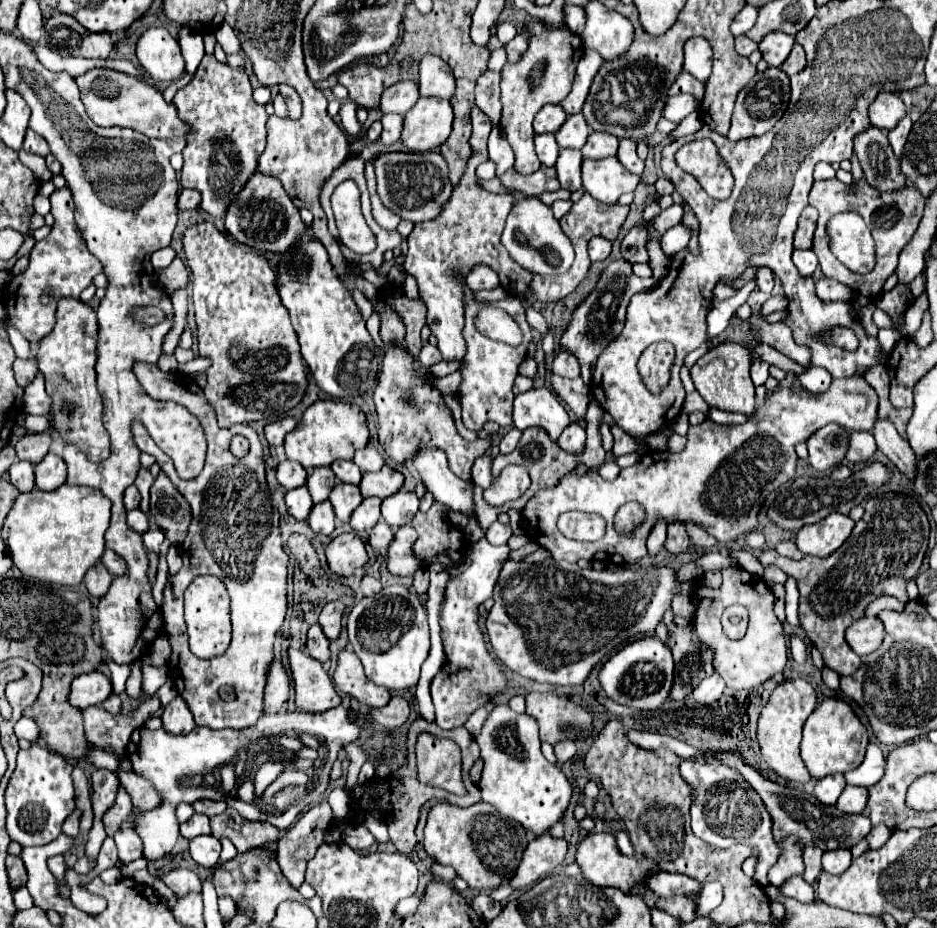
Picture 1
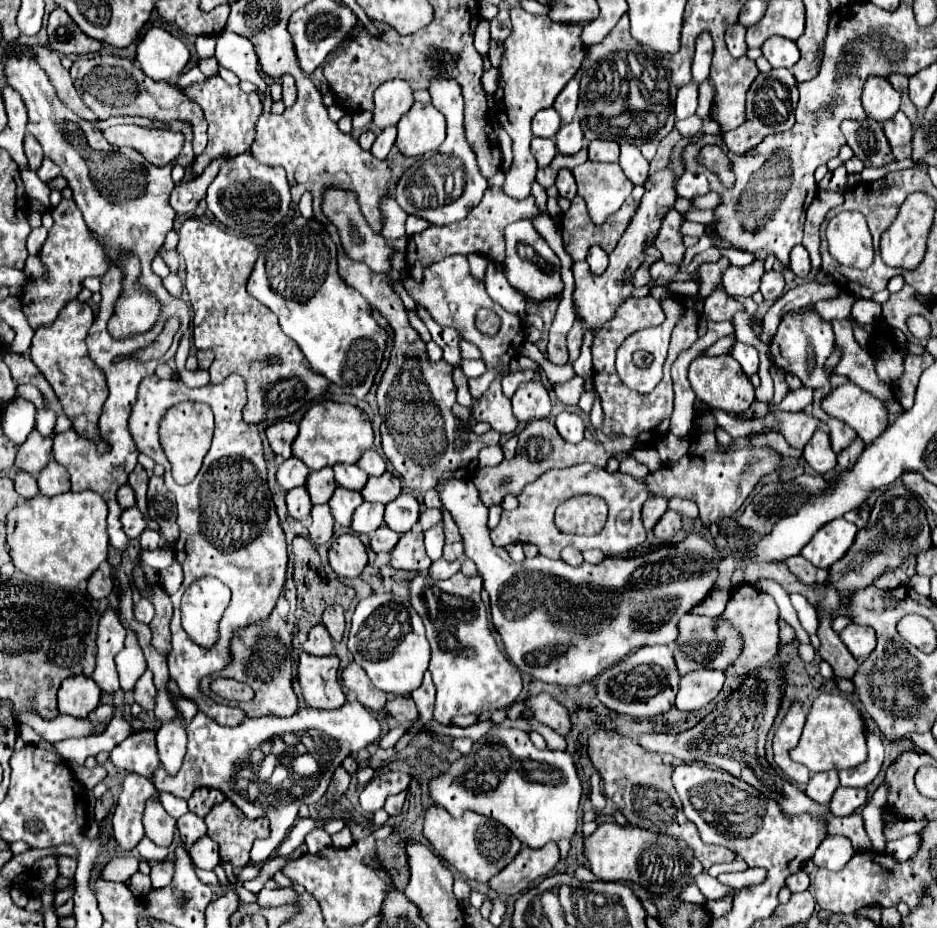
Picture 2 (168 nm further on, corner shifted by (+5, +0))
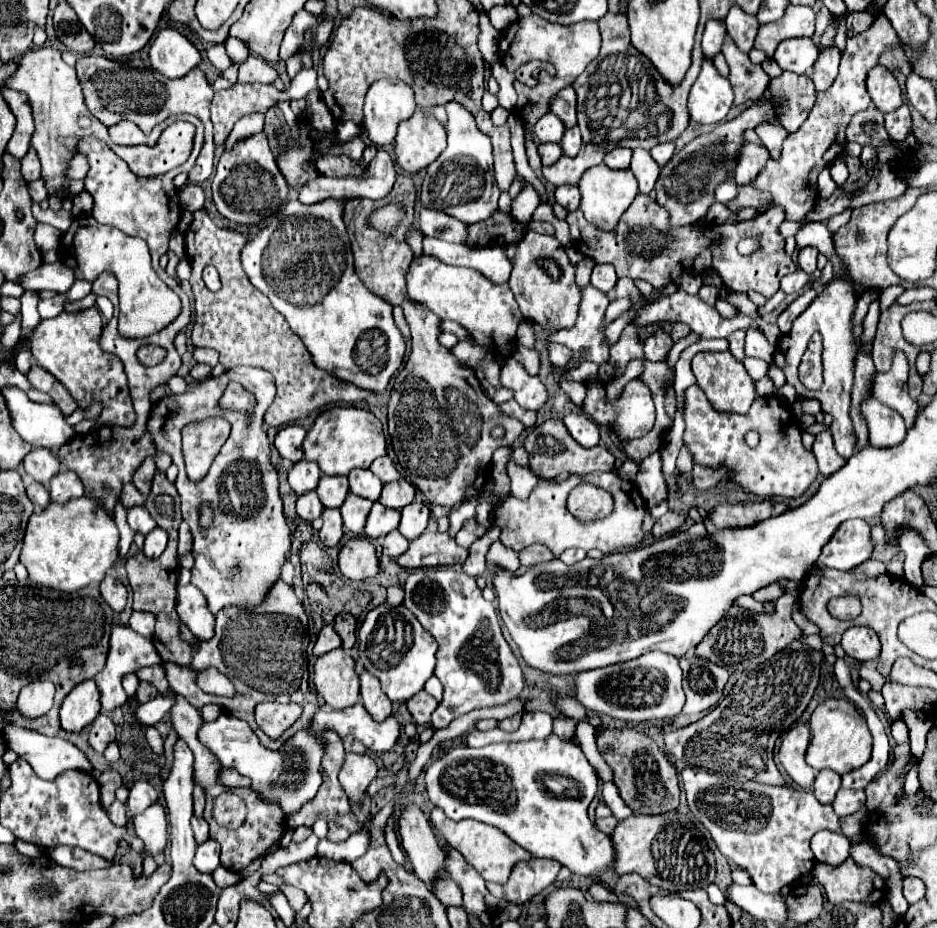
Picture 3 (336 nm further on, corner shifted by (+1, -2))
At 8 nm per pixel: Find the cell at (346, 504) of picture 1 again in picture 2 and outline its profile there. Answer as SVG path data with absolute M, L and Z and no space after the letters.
M337 487L331 501L329 501L329 507L331 507L331 513L335 517L335 521L341 525L341 527L349 527L351 525L351 517L353 517L353 511L363 503L363 497L361 493L357 491L349 491L345 487Z

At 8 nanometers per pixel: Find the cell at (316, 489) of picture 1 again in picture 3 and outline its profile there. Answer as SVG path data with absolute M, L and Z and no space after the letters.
M321 475L317 485L317 495L321 497L323 507L341 507L349 493L347 477L339 475Z

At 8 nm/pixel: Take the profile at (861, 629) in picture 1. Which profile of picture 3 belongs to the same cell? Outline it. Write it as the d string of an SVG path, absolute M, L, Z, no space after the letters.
M849 627L843 633L841 647L847 655L851 655L853 659L857 659L861 663L875 661L879 657L879 651L881 651L879 637L869 627Z

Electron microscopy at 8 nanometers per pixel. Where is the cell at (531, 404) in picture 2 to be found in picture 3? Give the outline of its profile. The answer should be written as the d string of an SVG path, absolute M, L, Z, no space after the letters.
M507 359L501 367L501 385L515 391L515 401L529 411L539 411L547 403L547 389L539 381L539 377L529 375L521 363L515 359Z

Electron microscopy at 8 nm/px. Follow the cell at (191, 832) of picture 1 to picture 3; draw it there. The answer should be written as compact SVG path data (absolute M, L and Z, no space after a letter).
M193 817L191 819L191 827L193 827L193 833L195 833L195 841L197 843L203 843L209 839L209 825L205 819L197 819Z

